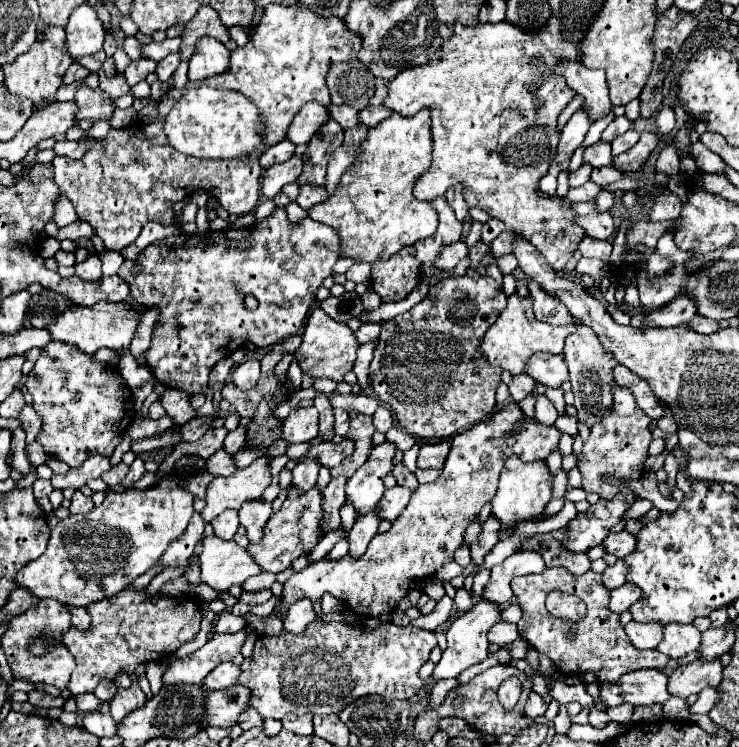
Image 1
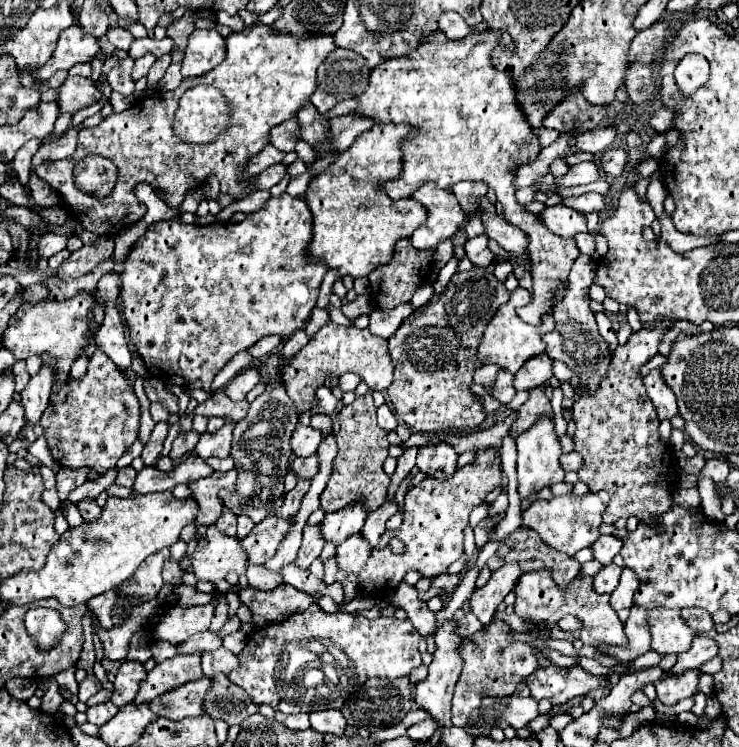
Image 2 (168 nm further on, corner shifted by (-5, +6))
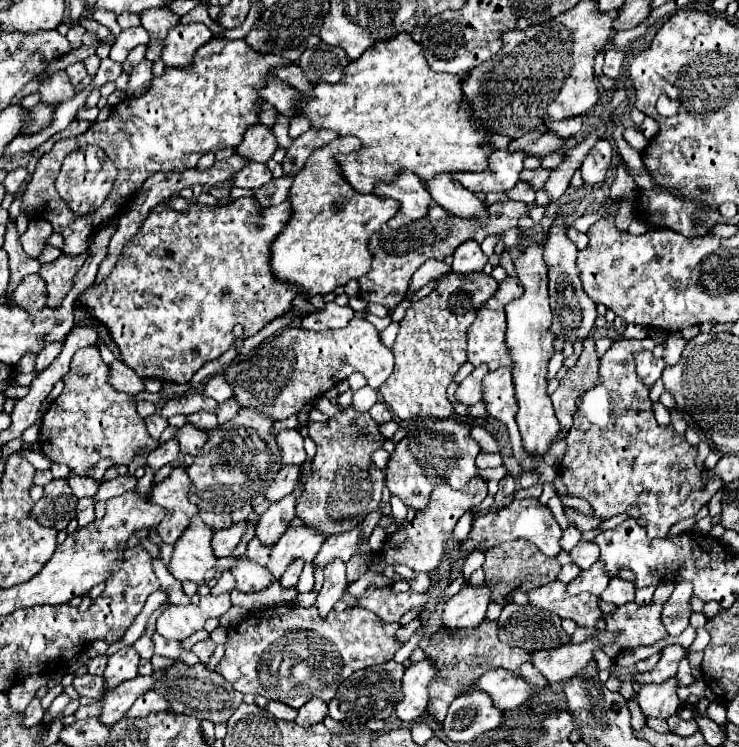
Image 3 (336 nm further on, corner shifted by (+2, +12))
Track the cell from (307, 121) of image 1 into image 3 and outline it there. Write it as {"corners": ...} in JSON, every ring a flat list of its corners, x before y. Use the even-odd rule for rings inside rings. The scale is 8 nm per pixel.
{"corners":[[253,124,247,128,243,142,237,146,239,156,243,156,249,162,263,162,267,164,277,148,277,138,271,128,263,124]]}

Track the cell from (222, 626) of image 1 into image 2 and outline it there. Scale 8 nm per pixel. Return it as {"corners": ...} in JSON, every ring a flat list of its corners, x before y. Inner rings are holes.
{"corners":[[206,630,200,634,194,634,194,638,186,640,182,646,178,646,178,652,194,652,194,650,216,650,222,646,222,638,218,636,218,632]]}

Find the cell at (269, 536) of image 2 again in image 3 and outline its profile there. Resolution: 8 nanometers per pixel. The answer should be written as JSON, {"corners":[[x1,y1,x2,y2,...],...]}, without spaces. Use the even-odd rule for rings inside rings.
{"corners":[[237,522,237,524,233,524,231,528,225,528,223,532,215,532,215,534,213,534,213,540,211,540,213,554,215,554,217,558,229,556,229,554,233,552,233,548,239,544,245,528,247,528,245,522]]}

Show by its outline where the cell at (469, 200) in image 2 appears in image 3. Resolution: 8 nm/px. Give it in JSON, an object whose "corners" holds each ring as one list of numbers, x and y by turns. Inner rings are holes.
{"corners":[[495,150,489,154,489,166,483,172,453,172,455,180,459,180,471,192,509,192,523,170,523,152,507,152]]}

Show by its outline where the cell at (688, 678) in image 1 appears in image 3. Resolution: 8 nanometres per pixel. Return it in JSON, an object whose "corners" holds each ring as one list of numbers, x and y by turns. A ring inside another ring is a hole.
{"corners":[[675,678,663,682,663,684,643,684,637,694,637,702,639,702,639,708,645,714,645,718,669,720,681,704,675,690,677,690]]}

